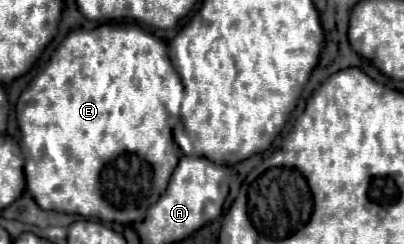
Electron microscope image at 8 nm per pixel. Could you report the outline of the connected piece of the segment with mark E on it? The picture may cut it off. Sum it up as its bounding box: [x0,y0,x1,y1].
[18,24,206,224]

